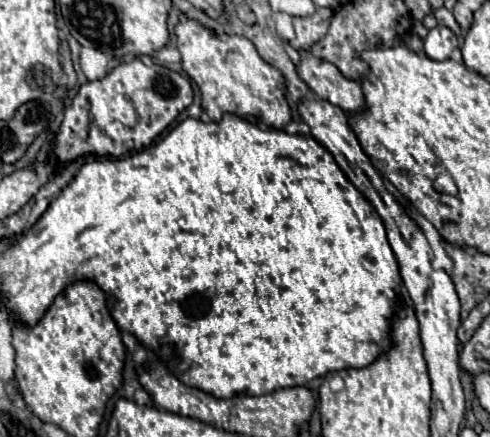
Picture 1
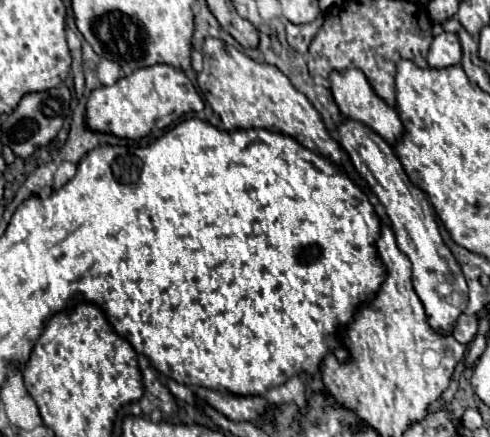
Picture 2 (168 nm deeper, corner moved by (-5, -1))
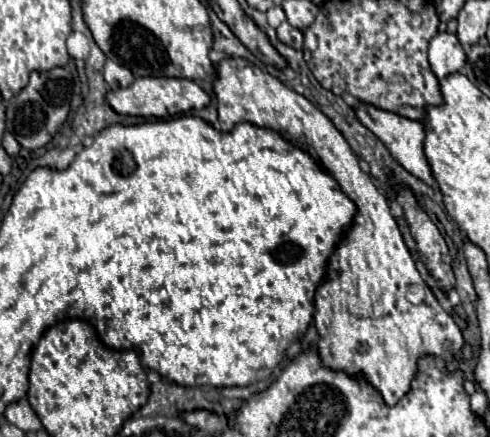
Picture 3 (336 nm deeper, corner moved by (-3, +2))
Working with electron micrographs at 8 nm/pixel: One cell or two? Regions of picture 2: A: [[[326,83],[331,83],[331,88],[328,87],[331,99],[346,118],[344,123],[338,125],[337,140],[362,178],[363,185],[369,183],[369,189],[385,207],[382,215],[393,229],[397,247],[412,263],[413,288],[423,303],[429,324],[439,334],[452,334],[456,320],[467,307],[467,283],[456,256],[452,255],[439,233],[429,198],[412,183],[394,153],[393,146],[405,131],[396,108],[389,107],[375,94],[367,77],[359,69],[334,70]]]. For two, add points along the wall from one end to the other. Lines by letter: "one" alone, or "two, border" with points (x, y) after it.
A: two, border (346, 118), (359, 120), (392, 146)

